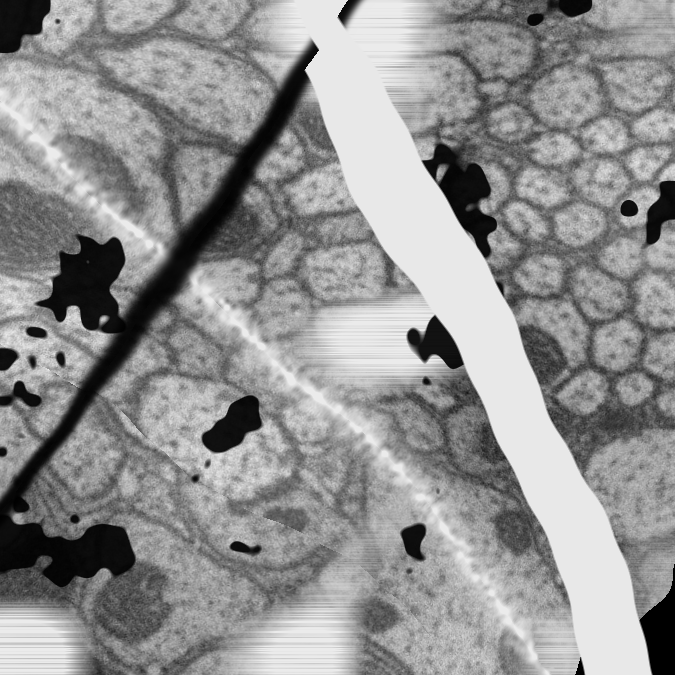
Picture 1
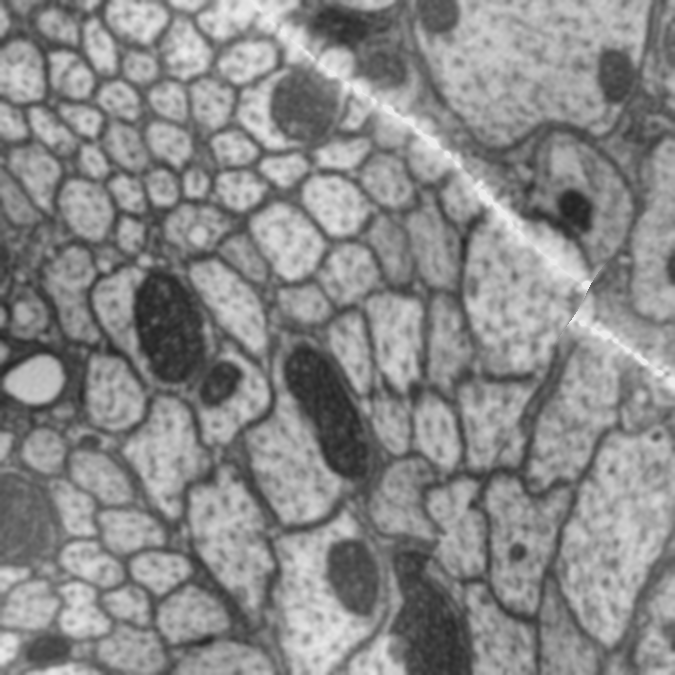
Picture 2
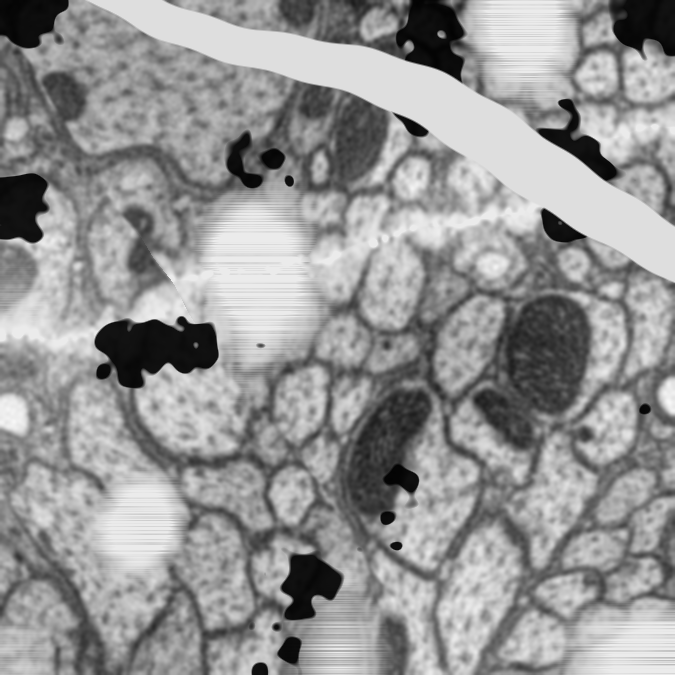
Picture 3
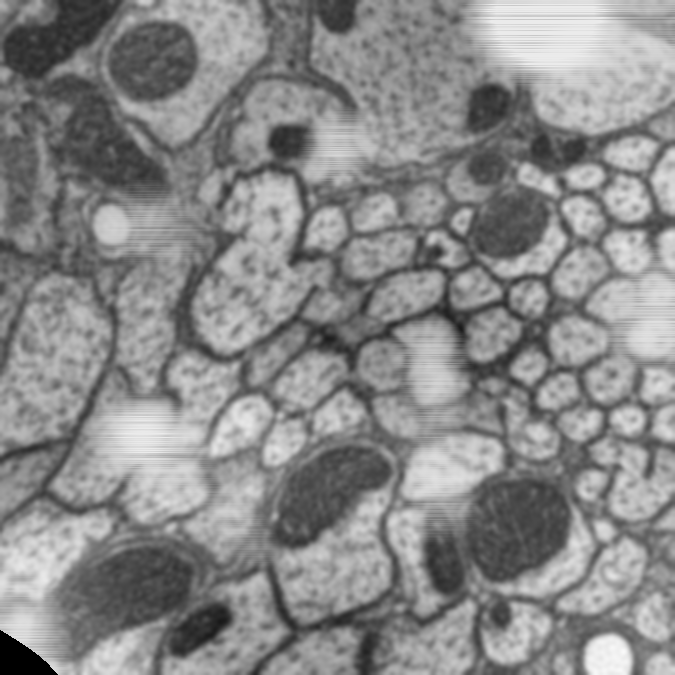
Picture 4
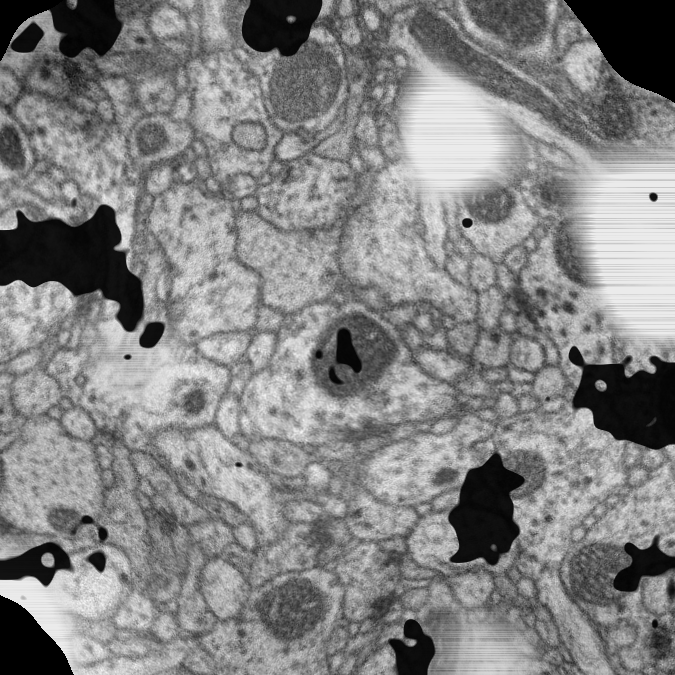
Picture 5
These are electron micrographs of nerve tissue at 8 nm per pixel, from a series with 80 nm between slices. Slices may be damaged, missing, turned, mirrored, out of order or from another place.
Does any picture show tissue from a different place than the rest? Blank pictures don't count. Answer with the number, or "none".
5

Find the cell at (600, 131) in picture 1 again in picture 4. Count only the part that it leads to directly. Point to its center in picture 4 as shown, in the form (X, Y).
(628, 422)

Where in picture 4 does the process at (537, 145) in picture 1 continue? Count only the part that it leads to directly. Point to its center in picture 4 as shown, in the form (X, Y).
(580, 426)

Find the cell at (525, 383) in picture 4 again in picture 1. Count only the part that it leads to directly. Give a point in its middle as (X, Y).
(525, 220)

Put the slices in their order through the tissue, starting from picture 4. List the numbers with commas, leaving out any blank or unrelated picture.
4, 3, 2, 1

